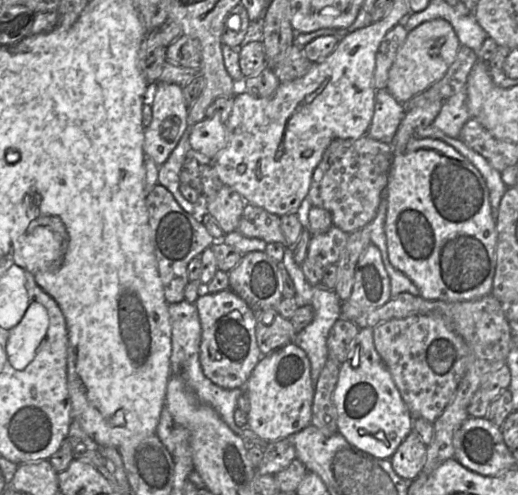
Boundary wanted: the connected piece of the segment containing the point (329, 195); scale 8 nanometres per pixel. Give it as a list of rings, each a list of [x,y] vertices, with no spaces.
[[[368,135],[359,139],[335,139],[325,150],[314,170],[307,195],[312,206],[327,210],[333,226],[350,234],[367,226],[376,216],[394,157],[392,144],[377,141]]]

